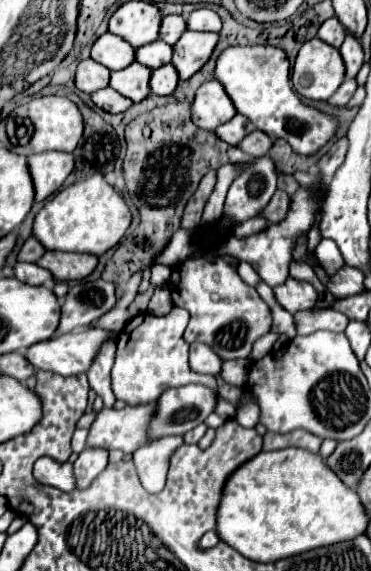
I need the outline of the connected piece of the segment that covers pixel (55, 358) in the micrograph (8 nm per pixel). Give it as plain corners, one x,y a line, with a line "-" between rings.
80,328
64,336
36,342
24,352
24,356
32,366
40,370
72,376
88,372
88,364
92,364
92,360
96,358
102,340
110,336
116,334
98,328

